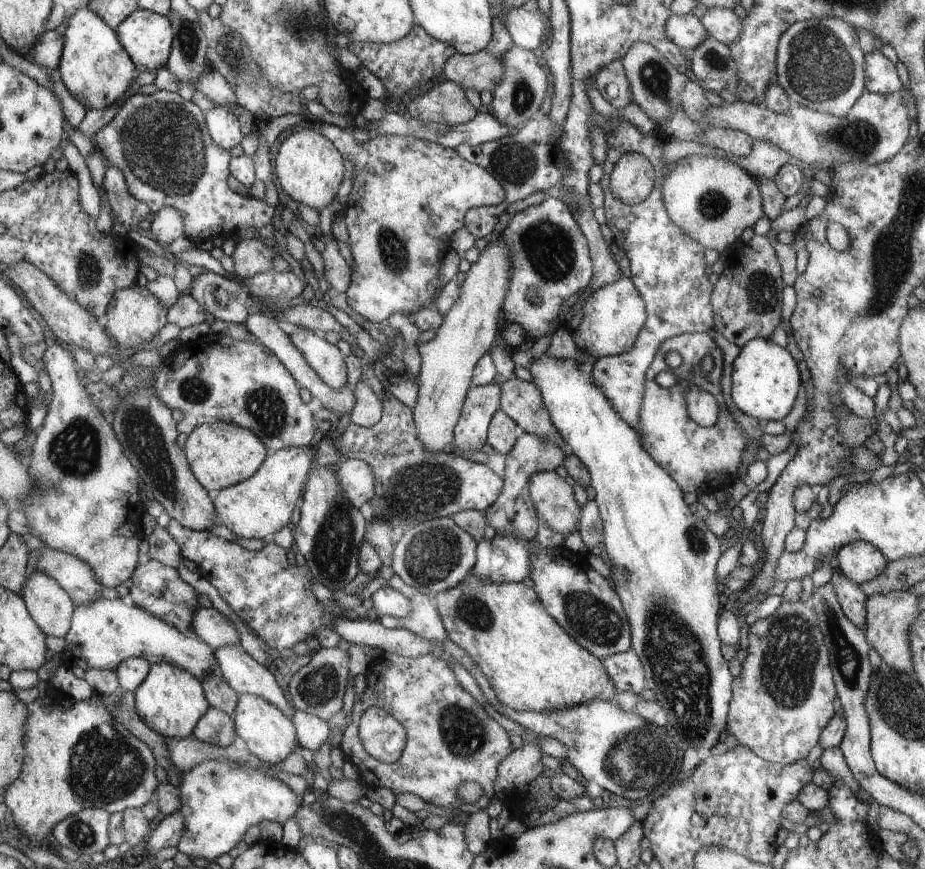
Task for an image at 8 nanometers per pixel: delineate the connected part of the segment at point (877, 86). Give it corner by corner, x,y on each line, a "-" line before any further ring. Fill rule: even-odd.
878,50
865,56
866,89
880,95
900,93
904,90
894,64

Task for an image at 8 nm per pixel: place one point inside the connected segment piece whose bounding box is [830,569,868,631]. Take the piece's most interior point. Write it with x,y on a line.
851,598

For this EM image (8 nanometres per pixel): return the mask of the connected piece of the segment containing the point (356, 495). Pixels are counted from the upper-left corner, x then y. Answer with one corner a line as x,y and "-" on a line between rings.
347,459
339,465
339,486
352,507
360,509
375,496
375,474
370,464

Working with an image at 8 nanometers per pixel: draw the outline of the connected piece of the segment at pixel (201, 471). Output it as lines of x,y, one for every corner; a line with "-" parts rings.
223,421
205,423
192,430
183,452
195,478
210,493
250,479
266,461
266,444
258,435
234,423

